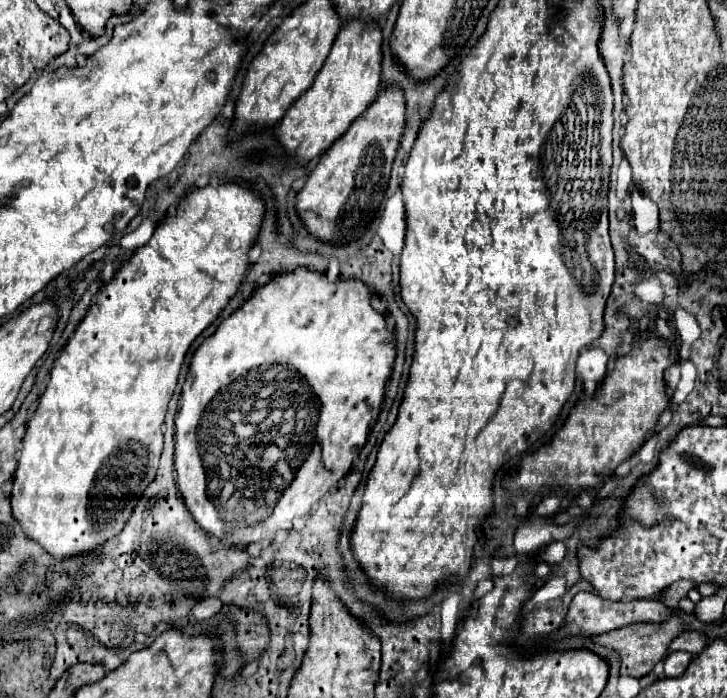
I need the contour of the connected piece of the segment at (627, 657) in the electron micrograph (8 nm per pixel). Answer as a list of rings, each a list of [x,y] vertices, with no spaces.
[[[673,616],[673,618],[669,618],[669,620],[661,622],[661,624],[633,624],[633,626],[625,626],[625,628],[619,628],[619,630],[613,630],[613,632],[607,632],[607,634],[601,634],[601,636],[593,638],[593,642],[601,644],[605,648],[611,648],[611,650],[615,650],[619,654],[619,662],[621,662],[619,674],[621,676],[643,678],[661,660],[661,656],[665,654],[669,642],[675,636],[679,636],[683,630],[685,630],[683,622],[677,616]]]

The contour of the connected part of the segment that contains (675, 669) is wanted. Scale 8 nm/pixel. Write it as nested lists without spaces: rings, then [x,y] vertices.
[[[673,652],[665,658],[665,676],[667,678],[675,678],[681,676],[685,672],[685,668],[691,662],[691,654],[687,652]]]

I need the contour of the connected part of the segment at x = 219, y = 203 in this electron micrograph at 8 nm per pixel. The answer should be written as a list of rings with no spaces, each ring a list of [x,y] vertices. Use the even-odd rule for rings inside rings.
[[[207,184],[207,186],[199,188],[199,190],[195,190],[193,194],[189,194],[189,200],[185,204],[177,206],[177,214],[171,214],[171,216],[167,216],[163,220],[163,224],[157,224],[151,242],[145,244],[143,248],[139,248],[135,252],[135,256],[131,256],[117,270],[113,280],[107,286],[103,286],[103,290],[99,290],[95,294],[95,298],[91,302],[91,308],[85,314],[85,318],[81,320],[81,324],[75,328],[73,338],[67,342],[67,346],[63,348],[59,358],[53,362],[47,388],[45,388],[43,396],[39,398],[35,414],[27,420],[27,428],[25,428],[25,436],[23,436],[23,452],[21,452],[21,458],[17,462],[15,476],[13,476],[11,512],[13,512],[13,518],[17,520],[17,524],[23,528],[25,536],[29,540],[35,540],[55,560],[85,556],[87,552],[91,552],[97,546],[105,544],[109,538],[117,536],[125,528],[127,520],[131,518],[133,508],[141,500],[145,488],[155,480],[157,464],[159,464],[159,456],[161,456],[161,448],[163,448],[161,424],[163,424],[163,418],[165,418],[165,412],[167,412],[167,404],[169,404],[169,400],[173,396],[183,358],[185,358],[189,346],[193,344],[193,340],[209,324],[213,324],[217,320],[221,310],[231,300],[231,296],[239,290],[239,284],[241,284],[241,280],[245,278],[245,274],[249,270],[247,252],[251,250],[253,240],[255,240],[255,236],[259,232],[259,226],[263,222],[263,212],[265,212],[265,206],[257,198],[257,194],[251,192],[251,190],[245,190],[245,188],[237,186],[237,184],[225,184],[225,186],[217,186],[217,188]]]

